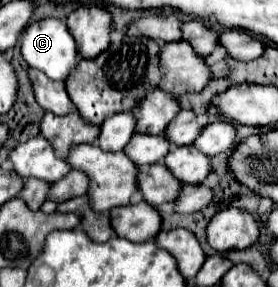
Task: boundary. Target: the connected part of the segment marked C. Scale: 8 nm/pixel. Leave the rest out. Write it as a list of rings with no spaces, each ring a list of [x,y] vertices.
[[[41,19],[35,23],[29,23],[23,33],[21,33],[21,55],[27,61],[29,67],[43,71],[47,77],[51,79],[61,79],[65,81],[69,71],[77,67],[77,63],[81,61],[81,55],[77,53],[77,45],[65,25],[65,21],[61,19]]]

